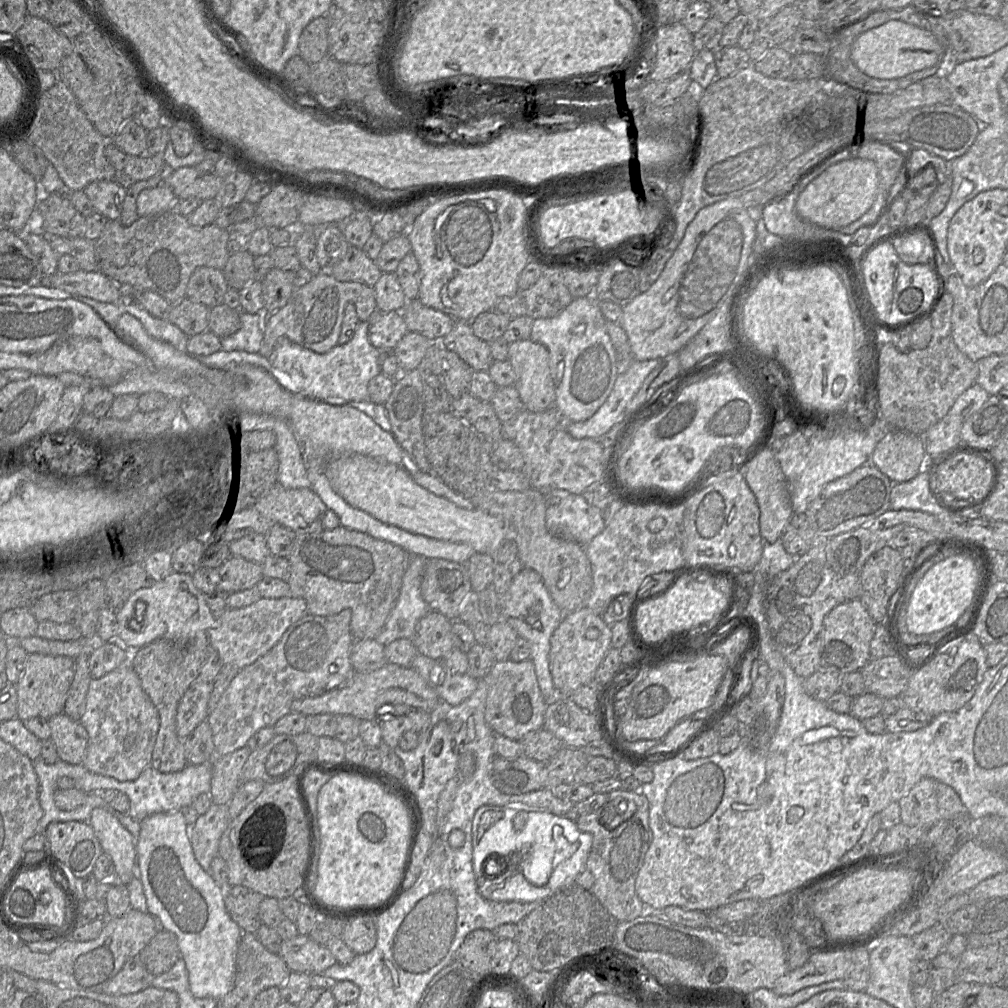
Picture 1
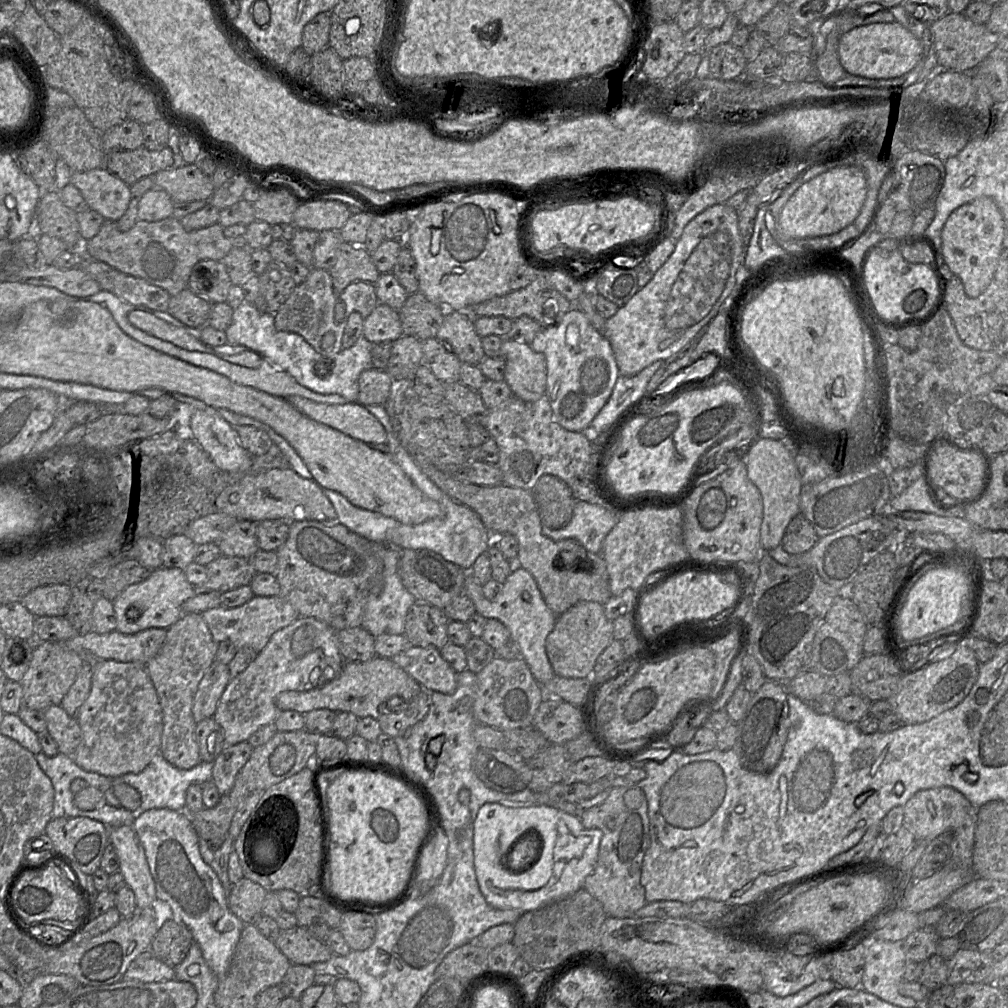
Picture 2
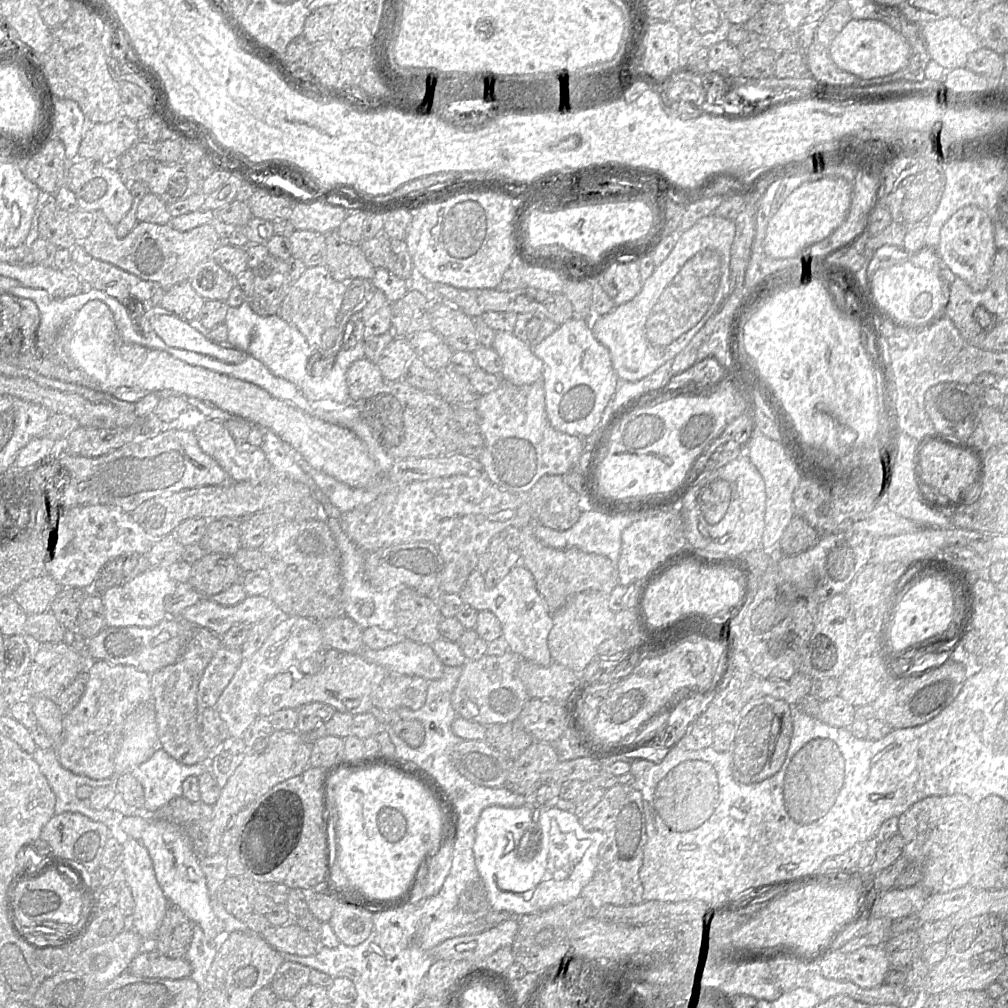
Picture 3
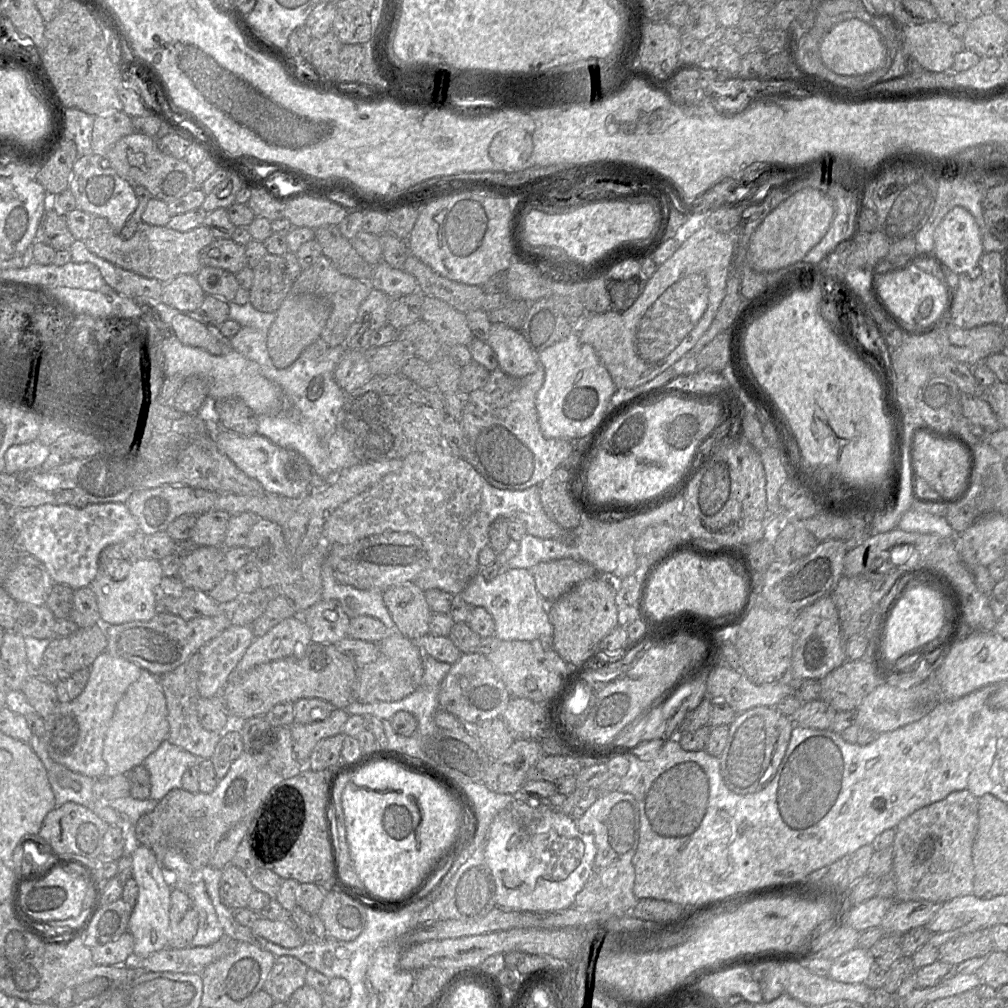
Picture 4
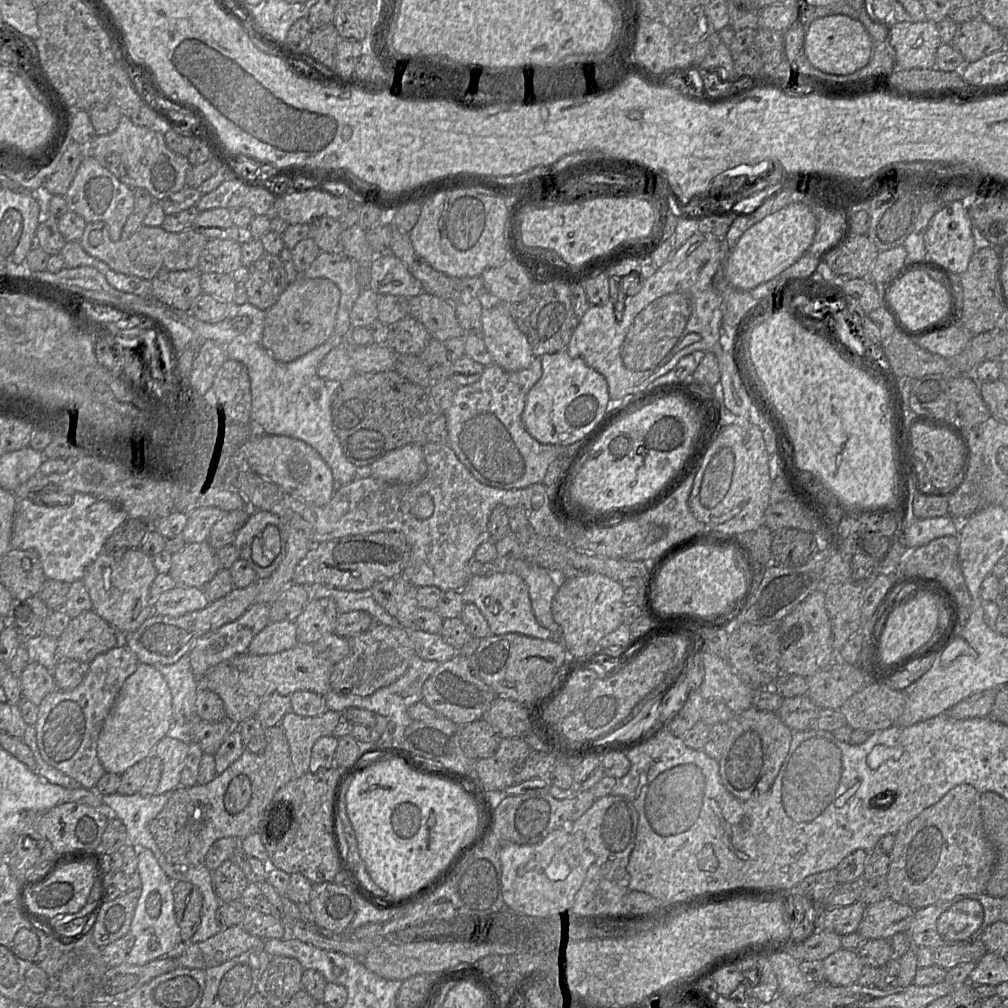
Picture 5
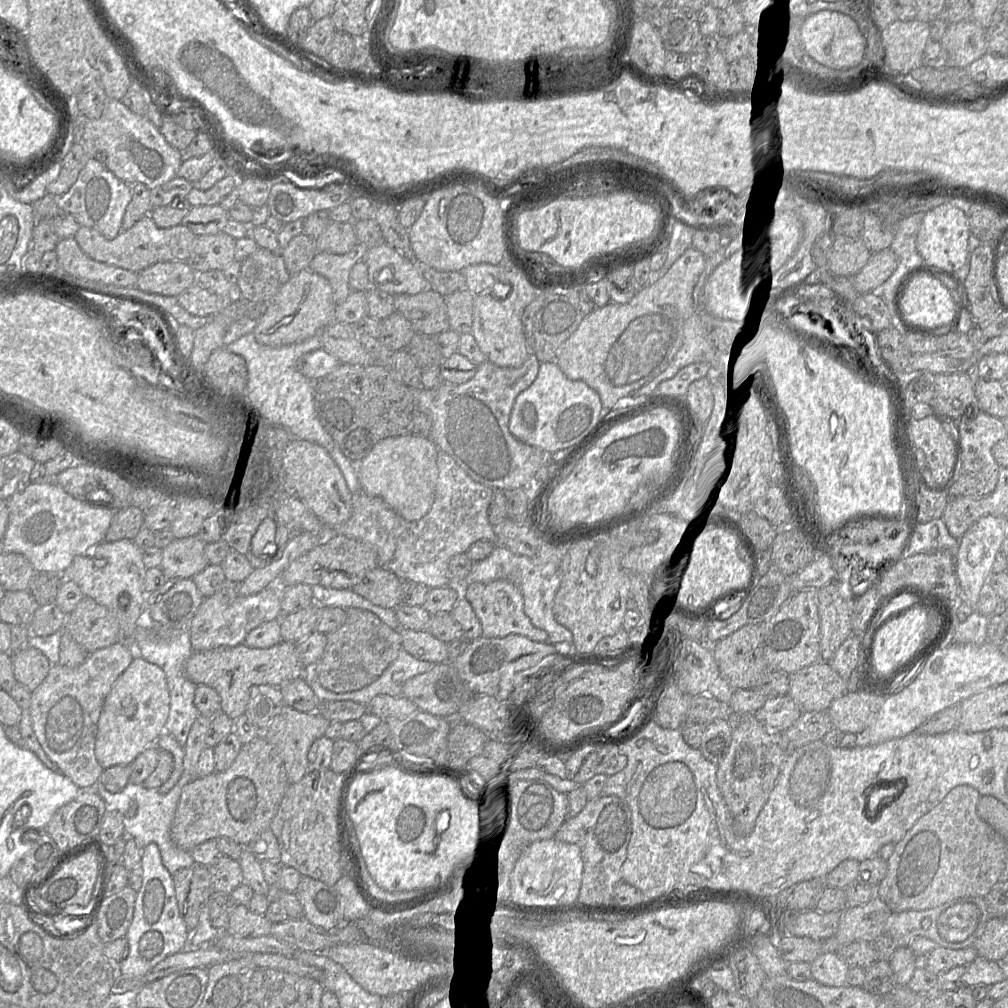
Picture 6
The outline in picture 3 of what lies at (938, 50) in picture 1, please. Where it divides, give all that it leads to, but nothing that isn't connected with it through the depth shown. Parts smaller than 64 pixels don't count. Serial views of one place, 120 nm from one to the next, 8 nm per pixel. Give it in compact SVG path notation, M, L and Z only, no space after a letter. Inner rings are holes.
M850 20L833 39L829 55L835 65L860 79L892 75L904 68L910 58L910 45L899 32L879 20Z

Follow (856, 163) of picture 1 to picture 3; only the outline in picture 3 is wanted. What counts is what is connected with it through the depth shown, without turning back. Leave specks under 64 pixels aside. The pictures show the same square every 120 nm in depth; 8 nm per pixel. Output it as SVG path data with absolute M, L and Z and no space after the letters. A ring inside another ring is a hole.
M822 178L817 181L803 183L790 193L769 220L763 240L763 249L766 255L774 259L792 258L800 254L806 247L822 241L844 222L850 204L850 184L843 178Z

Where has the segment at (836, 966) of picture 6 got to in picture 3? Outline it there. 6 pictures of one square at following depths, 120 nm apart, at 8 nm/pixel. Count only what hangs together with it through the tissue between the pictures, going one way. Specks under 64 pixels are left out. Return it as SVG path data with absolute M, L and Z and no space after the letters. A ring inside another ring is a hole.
M864 946L846 954L845 976L862 988L874 988L884 983L890 966L882 946Z

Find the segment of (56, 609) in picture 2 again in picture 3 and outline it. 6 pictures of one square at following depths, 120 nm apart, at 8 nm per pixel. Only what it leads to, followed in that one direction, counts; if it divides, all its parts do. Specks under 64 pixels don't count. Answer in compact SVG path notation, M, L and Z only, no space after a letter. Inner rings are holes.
M41 575L22 582L12 595L27 614L37 614L50 611L55 597L63 588L64 587L53 577L53 575Z

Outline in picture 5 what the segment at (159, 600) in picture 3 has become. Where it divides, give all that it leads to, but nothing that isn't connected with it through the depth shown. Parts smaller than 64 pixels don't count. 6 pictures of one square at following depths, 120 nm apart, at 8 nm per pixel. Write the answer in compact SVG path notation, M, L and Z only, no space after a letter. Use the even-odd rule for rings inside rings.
M140 548L101 552L85 570L82 581L93 603L93 610L121 637L136 631L154 613L150 587L158 572L152 558Z

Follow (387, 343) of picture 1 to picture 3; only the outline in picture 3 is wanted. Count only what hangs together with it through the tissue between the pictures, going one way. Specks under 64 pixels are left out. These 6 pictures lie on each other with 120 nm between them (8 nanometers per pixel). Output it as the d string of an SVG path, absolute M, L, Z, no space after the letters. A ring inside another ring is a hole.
M374 290L372 298L360 311L365 339L392 332L391 304L382 291Z

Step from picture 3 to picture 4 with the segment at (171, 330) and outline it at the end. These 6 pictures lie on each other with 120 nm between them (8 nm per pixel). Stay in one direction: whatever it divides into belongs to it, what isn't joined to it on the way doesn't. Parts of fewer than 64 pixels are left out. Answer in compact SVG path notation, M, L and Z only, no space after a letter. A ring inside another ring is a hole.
M187 313L176 314L171 320L171 326L178 340L184 345L202 348L213 355L224 353L224 345L207 324L194 320Z

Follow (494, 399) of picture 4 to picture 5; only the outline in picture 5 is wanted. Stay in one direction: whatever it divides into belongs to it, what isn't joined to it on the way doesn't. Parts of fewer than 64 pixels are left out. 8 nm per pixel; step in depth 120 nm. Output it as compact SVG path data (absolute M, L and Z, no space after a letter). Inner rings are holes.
M534 357L528 368L515 372L491 364L477 382L458 387L452 405L444 412L447 444L482 484L510 490L542 483L549 465L561 456L561 448L566 447L538 442L523 425L526 396L541 375L540 357Z

